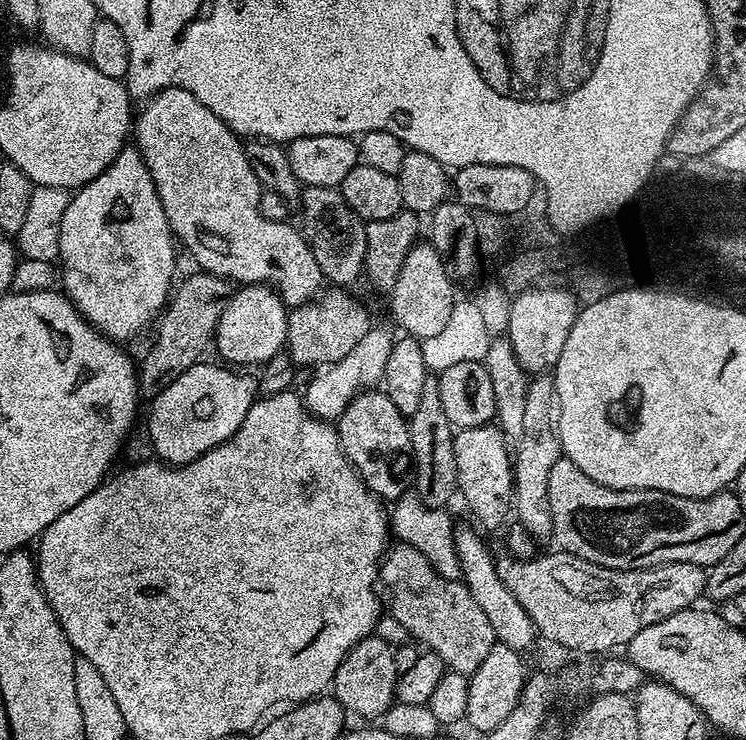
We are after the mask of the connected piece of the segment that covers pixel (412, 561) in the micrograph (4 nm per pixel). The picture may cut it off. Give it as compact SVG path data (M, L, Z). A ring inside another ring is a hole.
M397 543L387 551L378 580L386 593L387 607L392 607L389 609L393 618L402 622L413 641L442 658L445 669L472 676L498 642L490 621L474 602L468 587L459 579L438 574L425 556L409 544Z

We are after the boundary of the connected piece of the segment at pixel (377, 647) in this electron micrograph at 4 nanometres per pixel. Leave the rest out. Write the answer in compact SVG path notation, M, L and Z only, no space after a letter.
M375 634L362 638L342 658L330 685L331 695L344 708L345 713L361 716L361 721L376 722L396 700L397 671L394 662L394 648Z

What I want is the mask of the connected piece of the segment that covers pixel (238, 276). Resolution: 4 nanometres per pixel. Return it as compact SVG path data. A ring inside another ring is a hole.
M163 88L141 108L144 109L141 112L139 109L134 120L134 146L146 162L173 237L183 251L185 248L192 255L195 267L201 272L221 276L240 286L266 284L275 288L289 309L309 304L316 299L325 279L312 248L308 245L305 233L291 228L291 223L271 220L262 214L262 189L250 158L246 158L241 137L229 130L226 122L214 114L214 110L202 106L202 102L198 102L190 90Z

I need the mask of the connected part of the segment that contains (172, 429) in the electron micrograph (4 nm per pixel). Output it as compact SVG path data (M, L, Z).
M201 362L190 366L190 370L174 378L166 390L151 397L148 436L152 439L157 461L173 466L194 462L194 458L202 458L202 454L214 450L214 446L226 443L238 426L242 426L246 410L250 410L258 398L257 377L243 376L240 373L243 371L215 363Z

